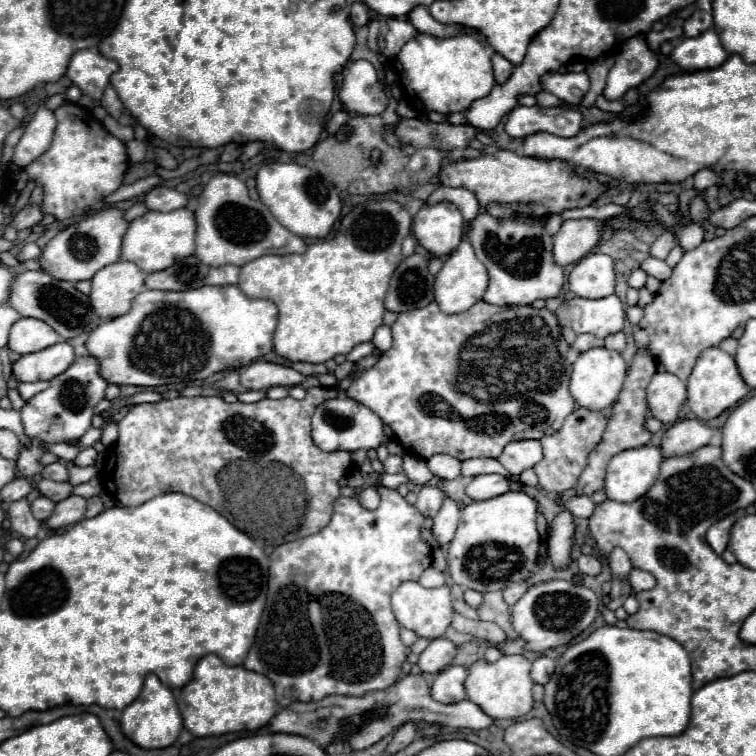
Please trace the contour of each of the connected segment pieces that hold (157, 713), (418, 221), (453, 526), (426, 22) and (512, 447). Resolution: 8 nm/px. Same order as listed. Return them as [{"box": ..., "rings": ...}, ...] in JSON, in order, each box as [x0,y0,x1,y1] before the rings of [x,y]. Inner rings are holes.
[{"box":[121,674,183,750],"rings":[[[149,674],[141,694],[123,710],[123,716],[121,716],[123,734],[131,738],[137,746],[149,750],[149,748],[171,746],[177,740],[181,728],[183,728],[183,720],[181,720],[177,702],[173,698],[173,692],[165,684],[161,684],[161,680],[155,674]]]},{"box":[413,204,465,256],"rings":[[[425,204],[413,218],[413,234],[433,256],[449,256],[463,238],[465,220],[455,204]]]},{"box":[433,498,459,546],"rings":[[[447,498],[439,510],[439,514],[433,518],[433,536],[437,540],[439,546],[443,544],[449,544],[453,540],[453,534],[457,530],[457,524],[459,524],[459,506],[455,500]]]},{"box":[409,6,463,38],"rings":[[[417,6],[411,14],[409,14],[409,20],[411,24],[423,32],[423,34],[431,34],[431,36],[437,36],[437,38],[451,38],[451,36],[457,36],[463,32],[463,26],[447,26],[447,24],[441,24],[437,22],[429,12],[427,8],[423,6]]]},{"box":[499,440,543,476],"rings":[[[519,440],[519,442],[509,442],[503,448],[499,462],[505,466],[509,474],[519,476],[523,470],[533,468],[541,458],[543,458],[543,452],[537,440]]]}]

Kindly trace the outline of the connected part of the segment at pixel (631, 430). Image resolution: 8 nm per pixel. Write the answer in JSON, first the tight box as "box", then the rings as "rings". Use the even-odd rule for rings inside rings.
{"box":[575,348,657,496],"rings":[[[639,348],[631,366],[629,366],[629,372],[627,372],[627,378],[625,378],[625,384],[623,384],[623,390],[621,394],[617,396],[615,404],[613,404],[613,412],[609,416],[609,422],[607,422],[607,428],[603,432],[603,438],[601,442],[591,450],[589,458],[587,458],[587,466],[585,470],[581,472],[579,480],[577,480],[577,486],[575,486],[575,492],[577,496],[591,496],[593,492],[601,490],[603,484],[605,484],[605,470],[607,470],[607,464],[609,460],[623,452],[623,450],[629,450],[629,448],[639,448],[639,446],[645,446],[649,440],[651,440],[651,432],[647,430],[645,426],[645,420],[649,418],[649,410],[647,410],[647,400],[645,400],[645,388],[649,384],[649,380],[653,378],[653,374],[657,372],[657,362],[655,358],[651,356],[649,350],[645,348]]]}

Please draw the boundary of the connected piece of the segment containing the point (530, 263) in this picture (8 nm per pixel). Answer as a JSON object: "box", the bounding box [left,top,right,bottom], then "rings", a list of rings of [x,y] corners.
{"box":[467,212,565,306],"rings":[[[483,212],[477,214],[469,226],[467,238],[489,272],[489,288],[483,296],[485,302],[497,306],[533,304],[537,298],[555,298],[561,292],[565,276],[563,268],[553,260],[553,238],[545,232],[543,218],[513,212],[497,220]]]}

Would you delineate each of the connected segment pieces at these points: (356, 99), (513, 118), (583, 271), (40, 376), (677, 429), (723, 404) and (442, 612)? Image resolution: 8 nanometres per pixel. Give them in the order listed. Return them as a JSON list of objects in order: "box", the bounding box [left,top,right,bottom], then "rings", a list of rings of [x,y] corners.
[{"box":[339,60,387,116],"rings":[[[355,60],[343,68],[339,100],[343,110],[353,116],[373,116],[385,110],[387,96],[383,94],[377,70],[371,62]]]},{"box":[505,106,583,138],"rings":[[[517,106],[505,124],[509,136],[525,138],[537,132],[549,132],[555,136],[575,136],[581,130],[583,116],[579,110],[563,107]]]},{"box":[569,254,615,298],"rings":[[[589,254],[569,274],[569,290],[581,298],[605,298],[615,292],[613,260],[607,254]]]},{"box":[13,342,75,382],"rings":[[[69,342],[47,346],[39,352],[25,354],[13,364],[13,374],[19,382],[53,380],[75,362],[75,352]]]},{"box":[661,420,715,456],"rings":[[[677,420],[671,428],[665,430],[661,440],[663,456],[683,456],[691,454],[701,446],[707,446],[713,438],[715,430],[709,428],[701,420]]]},{"box":[687,346,749,420],"rings":[[[711,346],[699,354],[697,364],[687,380],[687,394],[689,394],[687,404],[697,414],[697,418],[701,420],[717,418],[721,412],[735,406],[739,400],[743,400],[747,392],[749,392],[749,386],[743,382],[733,356],[729,356],[719,346]]]},{"box":[391,582,453,640],"rings":[[[403,582],[391,598],[391,606],[393,606],[393,614],[397,618],[397,622],[403,628],[413,630],[417,636],[427,638],[427,640],[435,640],[439,636],[445,634],[447,626],[451,624],[453,618],[453,606],[451,606],[451,596],[449,596],[449,588],[423,588],[419,582]]]}]

